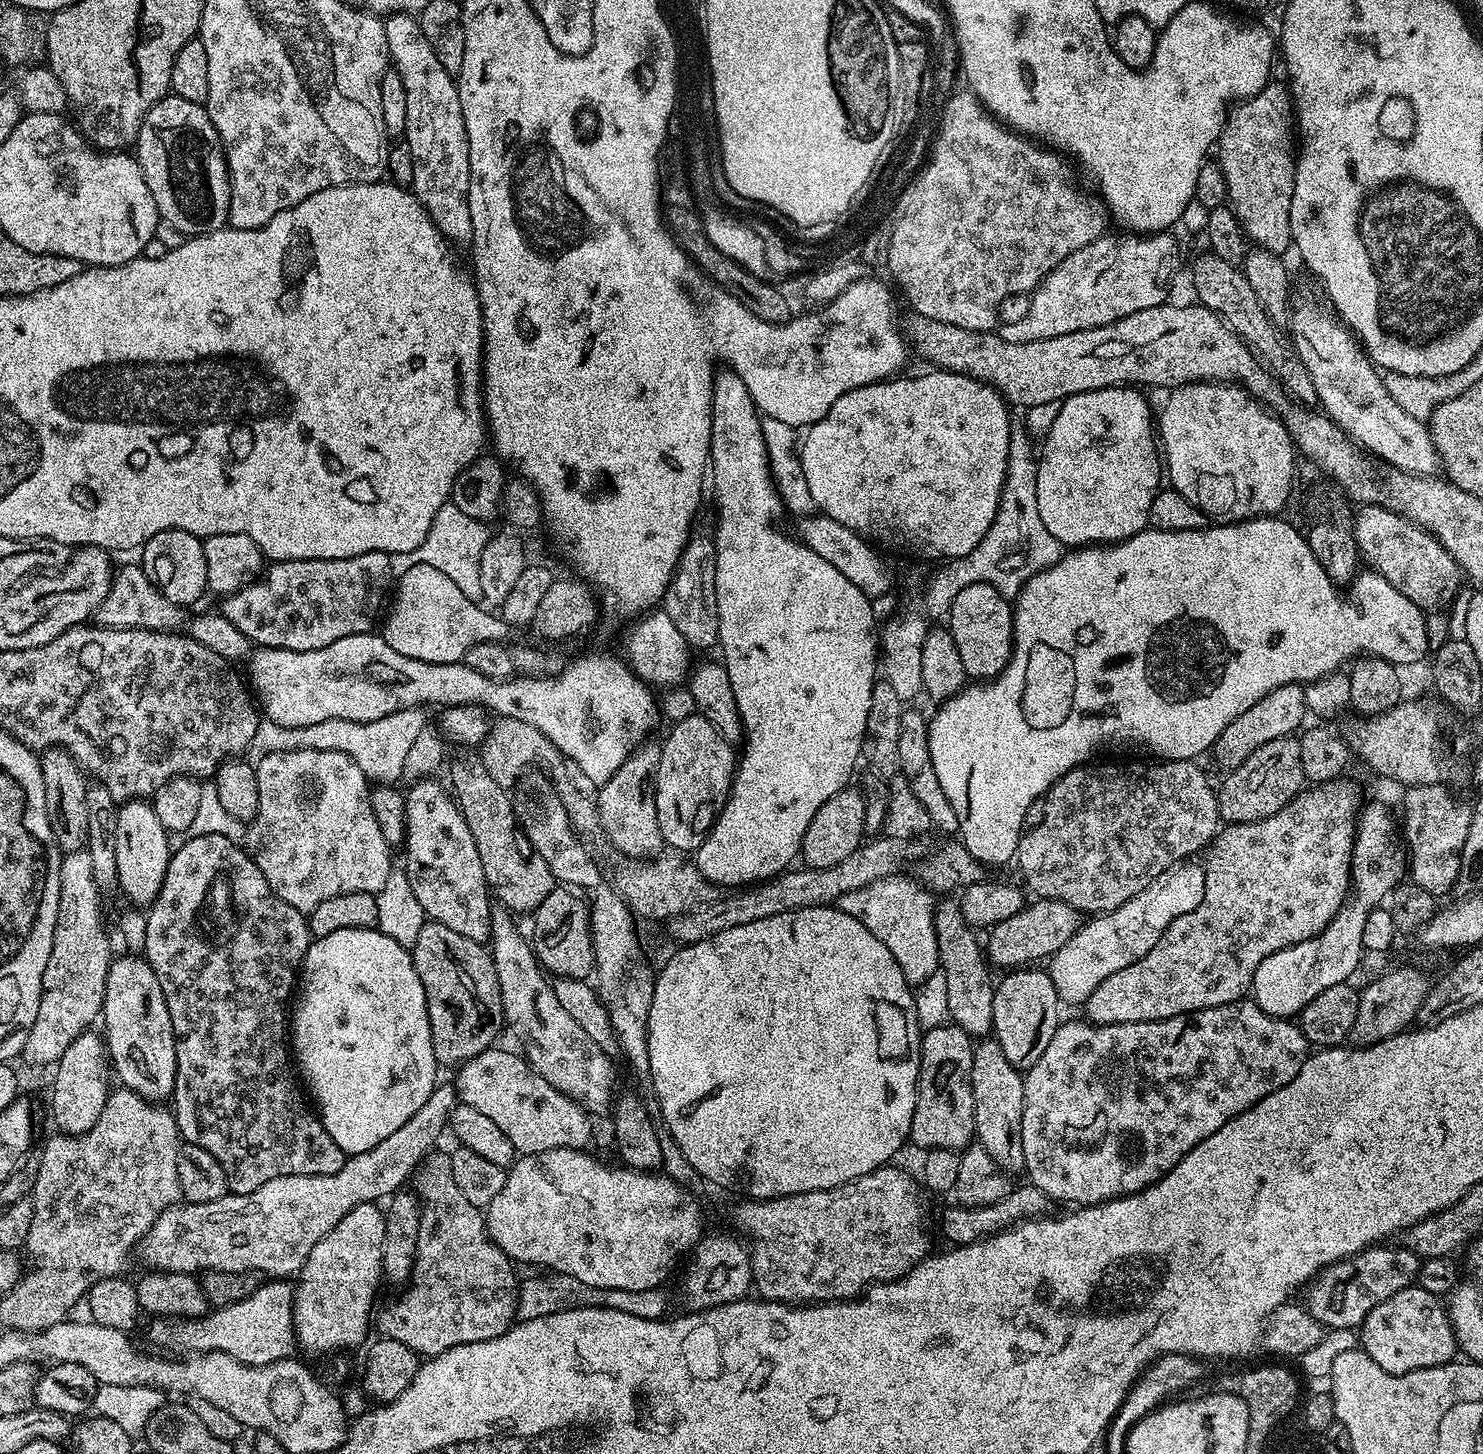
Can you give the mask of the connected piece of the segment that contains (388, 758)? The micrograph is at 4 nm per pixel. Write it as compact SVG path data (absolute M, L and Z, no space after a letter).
M420 708L398 710L378 718L374 722L350 722L342 718L329 718L327 722L314 722L314 726L290 728L278 726L267 718L261 719L258 729L246 753L249 764L255 766L272 753L284 753L290 750L334 750L349 756L364 771L369 781L377 785L395 785L404 775L406 757L410 746L422 734L426 726L423 711Z

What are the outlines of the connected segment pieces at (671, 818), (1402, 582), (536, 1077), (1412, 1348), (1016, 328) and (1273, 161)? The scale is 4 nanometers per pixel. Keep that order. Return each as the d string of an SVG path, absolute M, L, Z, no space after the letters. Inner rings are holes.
M699 714L673 723L668 737L660 744L660 760L656 763L656 809L658 810L658 826L669 849L680 854L692 854L700 847L709 830L720 815L720 809L728 801L728 792L732 789L732 777L735 775L738 756L733 745L724 741L722 734L706 722Z
M1361 504L1355 509L1352 522L1353 536L1359 555L1369 560L1371 567L1380 573L1398 594L1410 598L1425 610L1451 605L1461 591L1462 573L1456 559L1440 545L1439 540L1425 532L1419 524L1413 524L1397 512L1383 508L1381 504Z
M490 1047L455 1069L459 1103L478 1110L478 1114L486 1114L486 1118L491 1118L502 1129L502 1134L510 1138L517 1153L525 1156L537 1156L539 1152L555 1148L587 1149L589 1147L587 1144L592 1140L593 1117L585 1107L578 1100L569 1097L562 1089L556 1089L550 1082L546 1082L542 1075L531 1068L523 1055L516 1053L515 1056L514 1053L500 1047Z
M1419 1286L1398 1290L1398 1294L1394 1294L1394 1298L1386 1298L1386 1302L1374 1306L1374 1310L1370 1310L1370 1314L1366 1314L1366 1318L1358 1329L1359 1347L1374 1362L1378 1362L1378 1366L1382 1366L1382 1370L1395 1376L1407 1376L1414 1370L1423 1368L1438 1370L1444 1364L1453 1363L1457 1359L1455 1356L1458 1356L1456 1335L1452 1324L1448 1321L1445 1305L1443 1303L1440 1305L1436 1300L1439 1299L1433 1293Z
M1127 230L1121 236L1105 235L1088 244L1082 250L1074 250L1034 289L1030 296L1029 310L1026 316L1013 324L1005 324L998 335L1010 342L1038 342L1042 338L1058 338L1058 334L1074 334L1091 328L1101 328L1113 324L1115 320L1126 318L1138 310L1153 308L1169 299L1168 287L1176 276L1176 267L1180 264L1180 244L1171 235L1171 231L1137 234Z
M1270 82L1258 94L1241 99L1229 111L1228 121L1224 123L1224 128L1220 132L1218 152L1219 148L1218 163L1224 172L1225 182L1228 183L1227 203L1238 218L1245 236L1253 245L1284 254L1287 248L1293 247L1290 202L1294 198L1297 158L1294 151L1294 105L1289 85Z

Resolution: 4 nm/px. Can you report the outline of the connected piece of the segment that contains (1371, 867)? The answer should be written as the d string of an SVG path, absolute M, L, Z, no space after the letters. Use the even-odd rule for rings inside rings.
M1365 803L1360 809L1359 816L1356 817L1356 839L1352 842L1352 875L1348 899L1338 910L1338 914L1334 914L1326 930L1322 930L1317 936L1306 942L1298 942L1294 946L1270 954L1258 966L1258 970L1254 970L1250 996L1255 1004L1271 1016L1292 1018L1310 1002L1314 1002L1314 998L1318 998L1322 990L1330 990L1330 986L1345 983L1349 979L1348 972L1354 971L1360 964L1362 929L1366 922L1366 914L1370 914L1377 906L1383 905L1392 889L1401 883L1405 876L1406 848L1398 835L1397 821L1396 824L1392 821L1386 805Z

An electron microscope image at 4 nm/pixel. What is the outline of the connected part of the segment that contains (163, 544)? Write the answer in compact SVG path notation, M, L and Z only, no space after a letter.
M177 528L162 530L162 534L154 534L154 538L150 538L142 545L138 555L140 555L138 563L150 578L152 585L163 596L170 598L170 602L189 606L188 604L196 604L206 596L208 592L206 554L204 540L201 537Z

